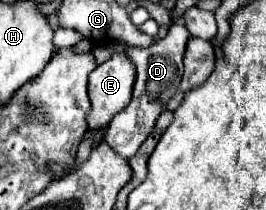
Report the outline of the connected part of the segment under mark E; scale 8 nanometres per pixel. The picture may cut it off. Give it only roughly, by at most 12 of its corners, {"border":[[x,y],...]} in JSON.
{"border":[[121,53],[89,75],[89,129],[131,101],[135,65]]}

